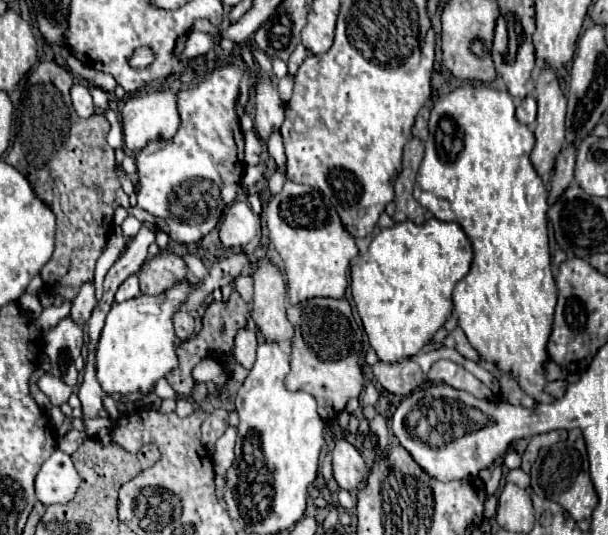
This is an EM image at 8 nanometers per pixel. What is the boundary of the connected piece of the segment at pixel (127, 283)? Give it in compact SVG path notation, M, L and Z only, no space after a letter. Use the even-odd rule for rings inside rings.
M131 275L131 277L125 279L125 281L121 283L121 287L117 289L115 301L121 303L121 301L133 299L133 297L137 297L137 295L141 295L141 291L139 291L139 279L137 279L137 275Z

